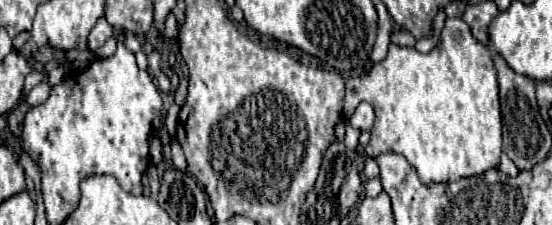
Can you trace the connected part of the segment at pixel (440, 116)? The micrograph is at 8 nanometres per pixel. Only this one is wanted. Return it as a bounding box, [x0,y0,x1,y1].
[343,17,502,183]

